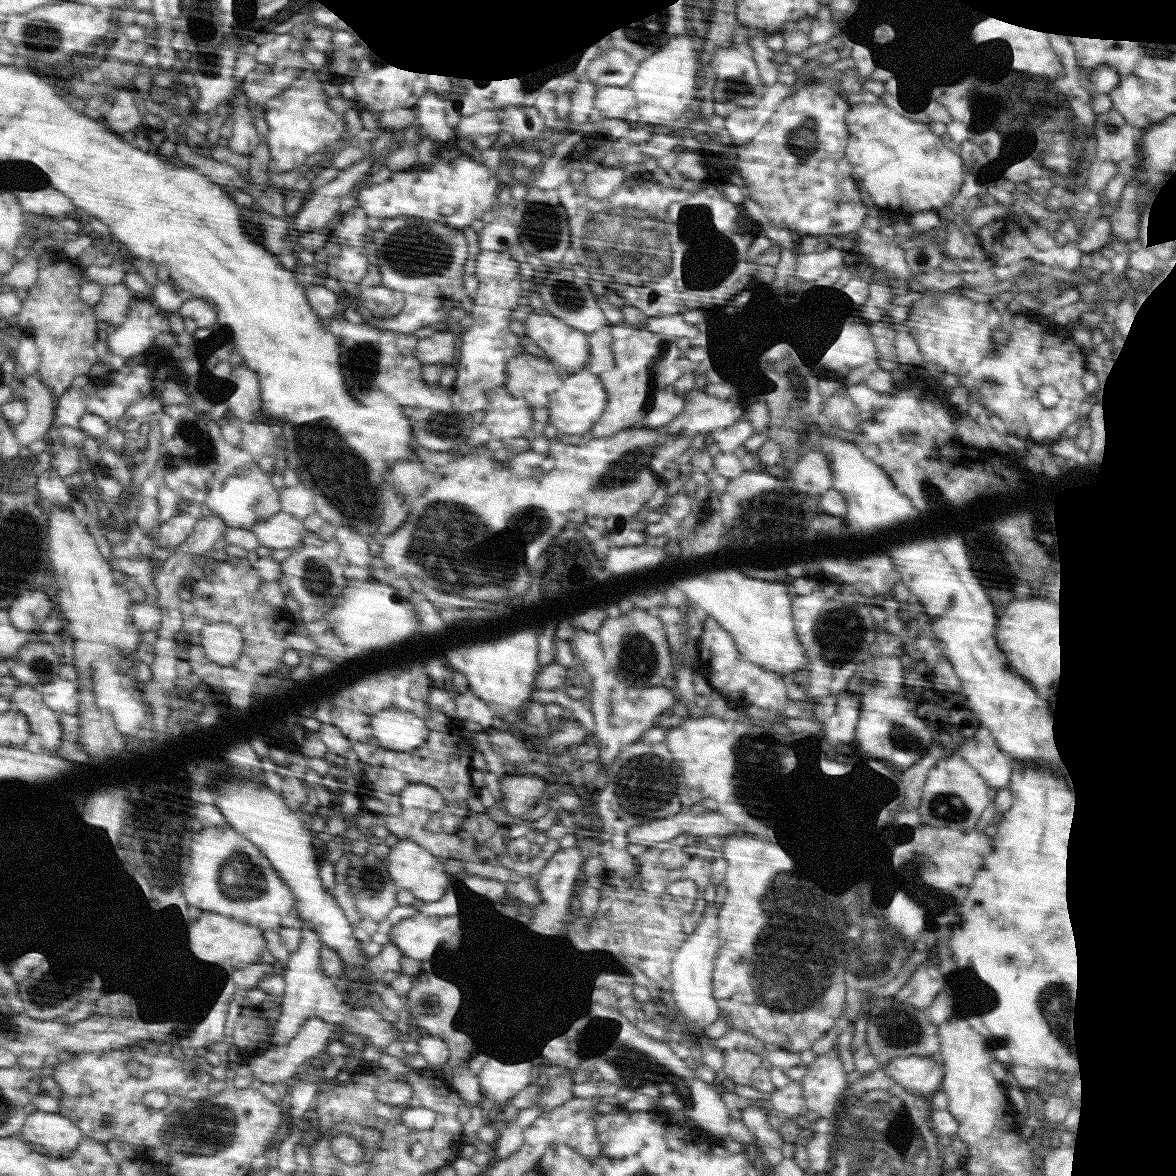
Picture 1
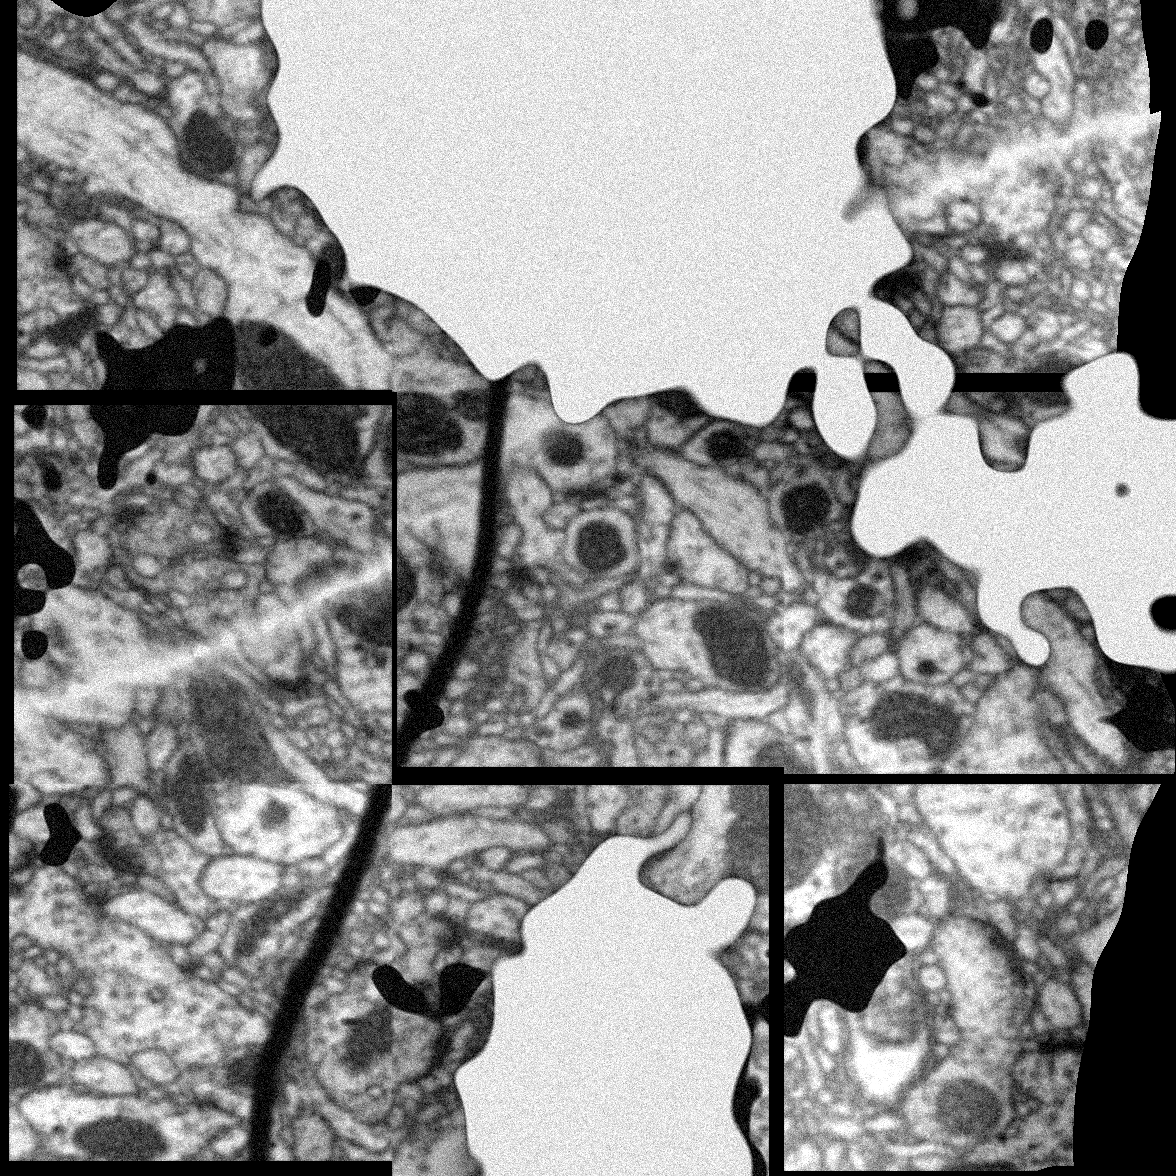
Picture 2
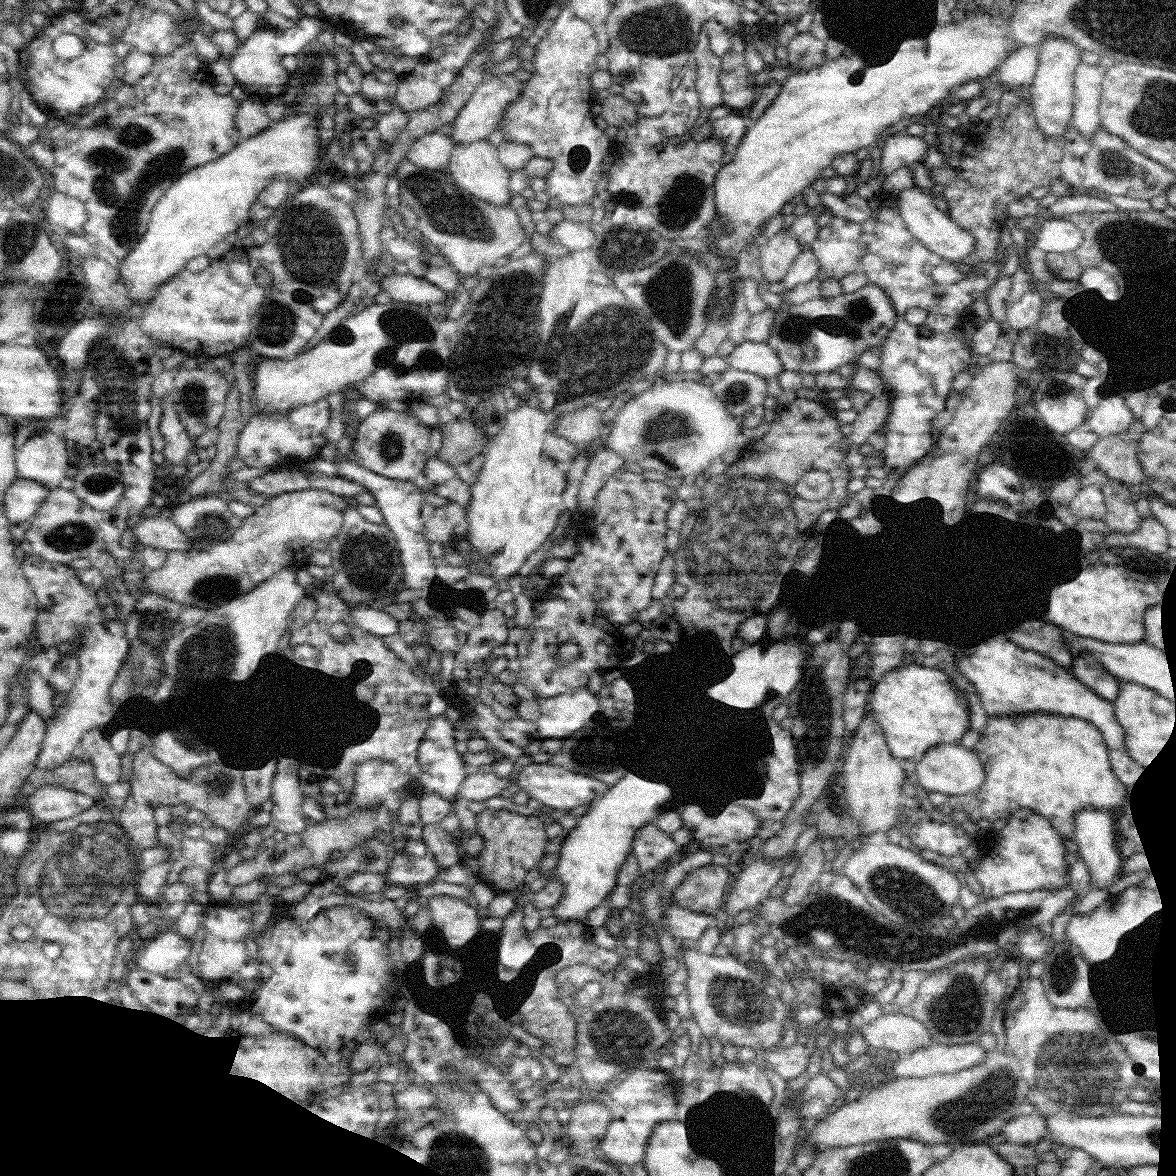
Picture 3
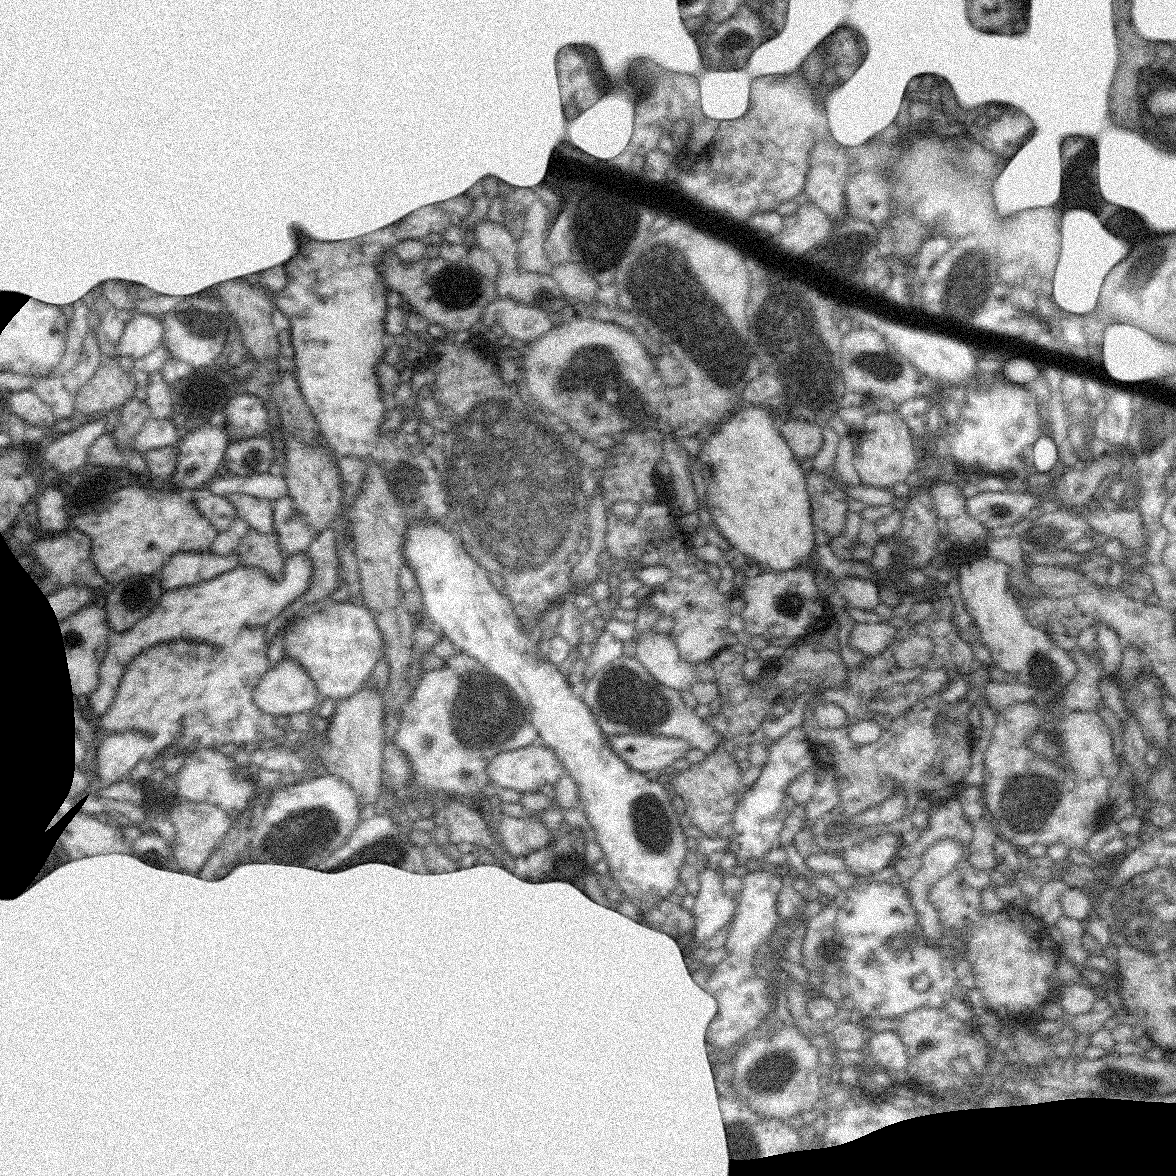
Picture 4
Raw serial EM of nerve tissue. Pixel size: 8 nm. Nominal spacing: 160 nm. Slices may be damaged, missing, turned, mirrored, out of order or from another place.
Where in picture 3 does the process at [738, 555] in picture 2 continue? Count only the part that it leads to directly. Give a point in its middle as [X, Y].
[351, 351]

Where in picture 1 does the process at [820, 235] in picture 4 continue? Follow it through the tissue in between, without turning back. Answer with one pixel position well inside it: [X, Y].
[626, 379]

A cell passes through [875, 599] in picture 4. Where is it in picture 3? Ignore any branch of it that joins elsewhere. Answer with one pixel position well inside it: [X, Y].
[399, 501]

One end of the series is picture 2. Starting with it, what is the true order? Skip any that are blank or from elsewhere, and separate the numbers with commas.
2, 1, 3, 4

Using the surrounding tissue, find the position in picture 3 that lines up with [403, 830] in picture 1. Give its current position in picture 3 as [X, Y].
[583, 687]

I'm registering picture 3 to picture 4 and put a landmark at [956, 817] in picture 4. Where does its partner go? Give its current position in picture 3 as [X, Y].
[285, 797]

